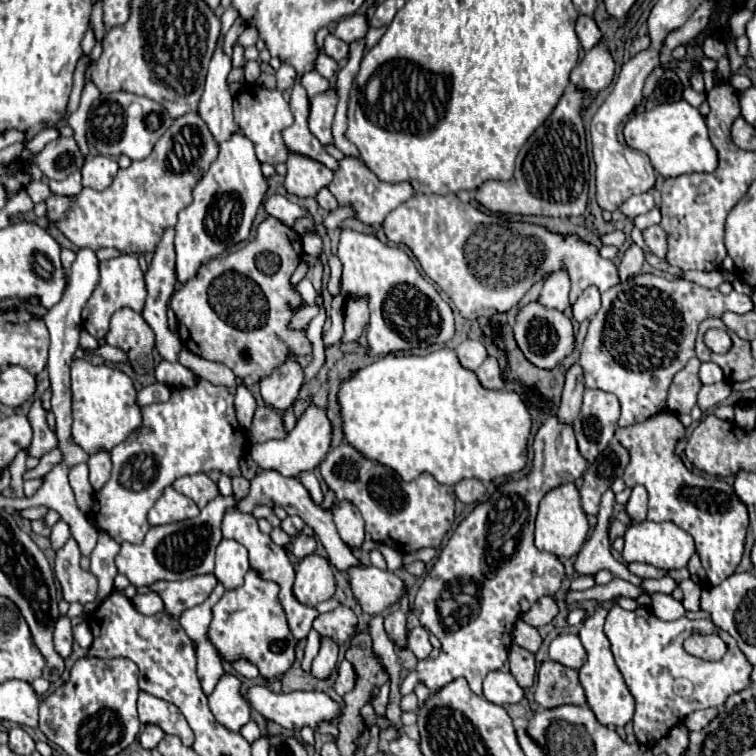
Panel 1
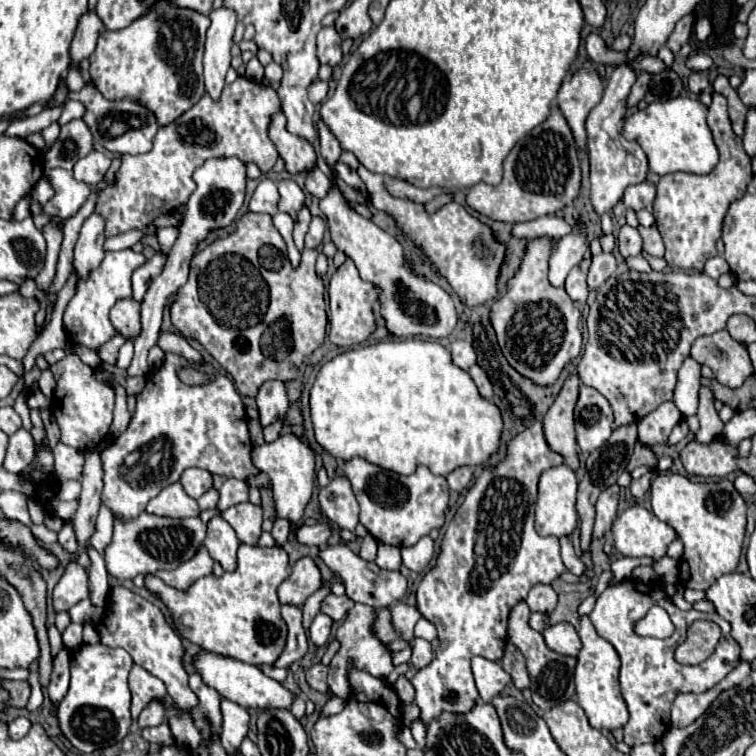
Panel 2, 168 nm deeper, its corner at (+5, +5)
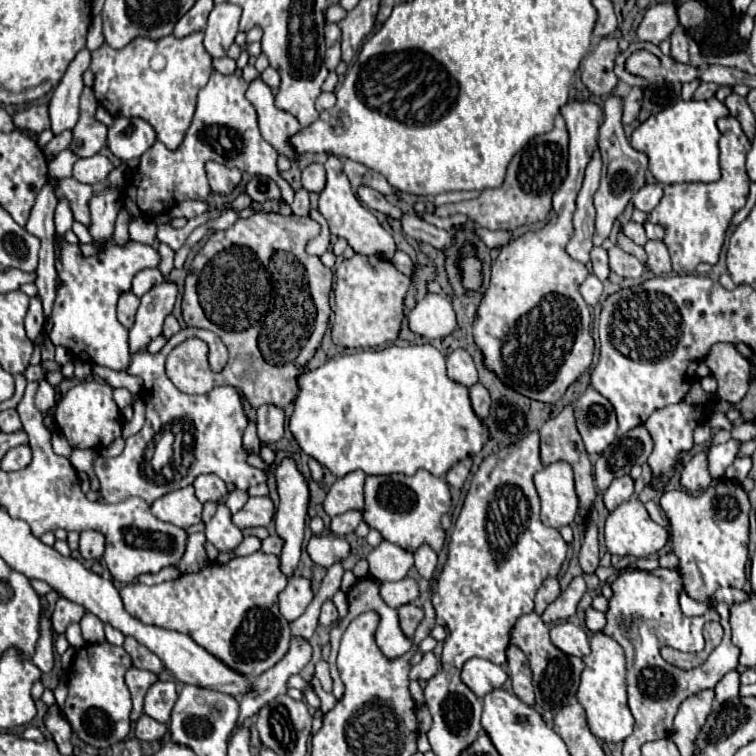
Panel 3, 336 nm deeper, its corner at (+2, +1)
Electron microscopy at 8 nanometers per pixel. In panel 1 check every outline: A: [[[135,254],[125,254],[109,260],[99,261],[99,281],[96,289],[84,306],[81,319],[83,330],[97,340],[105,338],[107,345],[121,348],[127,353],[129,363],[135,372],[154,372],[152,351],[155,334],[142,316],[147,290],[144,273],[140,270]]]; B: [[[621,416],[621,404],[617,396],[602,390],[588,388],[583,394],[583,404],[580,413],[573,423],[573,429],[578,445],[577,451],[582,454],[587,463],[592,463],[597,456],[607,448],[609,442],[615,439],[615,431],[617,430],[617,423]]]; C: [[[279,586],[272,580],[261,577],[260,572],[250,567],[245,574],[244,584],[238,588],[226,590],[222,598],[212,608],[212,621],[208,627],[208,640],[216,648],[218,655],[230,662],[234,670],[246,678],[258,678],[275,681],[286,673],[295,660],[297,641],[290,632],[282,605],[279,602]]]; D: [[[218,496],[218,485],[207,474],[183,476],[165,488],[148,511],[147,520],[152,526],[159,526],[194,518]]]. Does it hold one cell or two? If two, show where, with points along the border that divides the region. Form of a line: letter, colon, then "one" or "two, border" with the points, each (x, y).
A: two, border (140, 313), (127, 307), (118, 309), (109, 320), (109, 329), (105, 338)
B: one
C: two, border (230, 662), (243, 657), (257, 667), (260, 675)
D: two, border (171, 486), (189, 497), (200, 509)

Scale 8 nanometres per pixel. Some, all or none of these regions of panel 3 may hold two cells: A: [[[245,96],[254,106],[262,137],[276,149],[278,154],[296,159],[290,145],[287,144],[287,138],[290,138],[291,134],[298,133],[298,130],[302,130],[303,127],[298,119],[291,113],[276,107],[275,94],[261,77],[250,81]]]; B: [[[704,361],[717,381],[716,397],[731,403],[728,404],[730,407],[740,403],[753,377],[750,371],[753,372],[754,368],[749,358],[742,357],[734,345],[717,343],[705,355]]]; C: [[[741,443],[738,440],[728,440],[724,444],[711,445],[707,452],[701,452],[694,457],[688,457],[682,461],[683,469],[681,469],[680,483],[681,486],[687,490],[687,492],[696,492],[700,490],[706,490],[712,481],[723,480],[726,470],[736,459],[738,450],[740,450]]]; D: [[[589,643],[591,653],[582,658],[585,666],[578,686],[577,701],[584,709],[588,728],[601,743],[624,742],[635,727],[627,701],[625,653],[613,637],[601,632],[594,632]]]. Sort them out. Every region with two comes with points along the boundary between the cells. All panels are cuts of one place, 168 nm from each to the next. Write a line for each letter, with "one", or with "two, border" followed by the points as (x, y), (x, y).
A: one
B: one
C: two, border (707, 452), (706, 471), (712, 480)
D: one

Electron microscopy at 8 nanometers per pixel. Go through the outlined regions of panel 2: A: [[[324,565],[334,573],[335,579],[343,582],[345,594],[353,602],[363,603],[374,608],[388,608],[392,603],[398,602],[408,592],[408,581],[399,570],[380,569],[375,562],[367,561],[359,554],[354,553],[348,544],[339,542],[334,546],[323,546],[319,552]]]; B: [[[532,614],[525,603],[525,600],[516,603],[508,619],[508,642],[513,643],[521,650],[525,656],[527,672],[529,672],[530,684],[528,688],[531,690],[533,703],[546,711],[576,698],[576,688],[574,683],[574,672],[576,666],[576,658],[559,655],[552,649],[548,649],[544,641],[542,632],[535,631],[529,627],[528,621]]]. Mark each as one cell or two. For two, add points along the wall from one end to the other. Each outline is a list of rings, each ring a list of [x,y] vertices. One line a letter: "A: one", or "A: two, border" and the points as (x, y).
A: one
B: one

